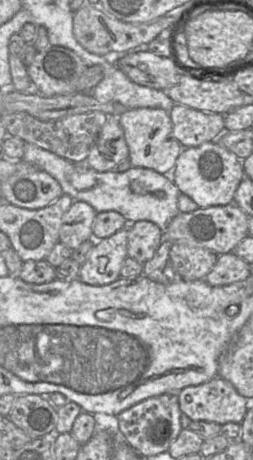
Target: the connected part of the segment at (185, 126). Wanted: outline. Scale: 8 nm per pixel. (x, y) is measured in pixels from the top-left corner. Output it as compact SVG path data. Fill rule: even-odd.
M175 104L169 111L173 135L182 148L215 141L225 131L224 115Z

